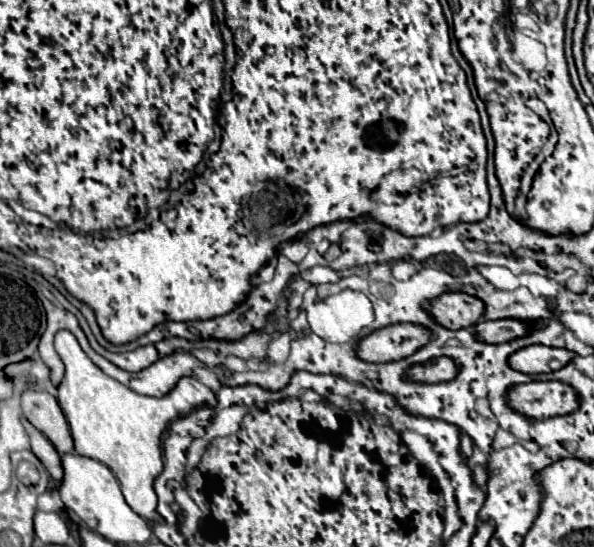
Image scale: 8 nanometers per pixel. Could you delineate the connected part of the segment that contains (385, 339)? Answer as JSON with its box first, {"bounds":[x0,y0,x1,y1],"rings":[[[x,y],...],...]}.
{"bounds":[358,324,432,362],"rings":[[[392,324],[372,332],[358,344],[358,356],[366,362],[392,362],[412,356],[430,342],[432,332],[420,324]]]}

